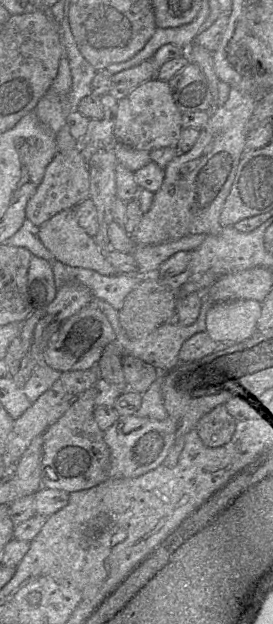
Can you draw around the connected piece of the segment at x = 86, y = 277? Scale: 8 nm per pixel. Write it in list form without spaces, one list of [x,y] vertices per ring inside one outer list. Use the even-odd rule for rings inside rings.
[[[51,262],[53,275],[58,287],[68,282],[78,282],[88,287],[96,301],[104,301],[120,310],[125,298],[146,277],[140,273],[103,275],[97,271],[89,271],[64,265],[61,262]]]

